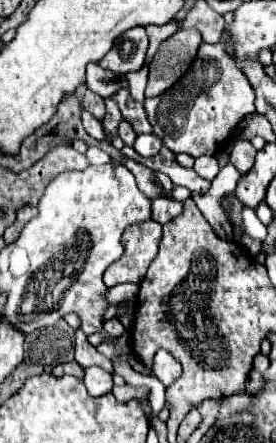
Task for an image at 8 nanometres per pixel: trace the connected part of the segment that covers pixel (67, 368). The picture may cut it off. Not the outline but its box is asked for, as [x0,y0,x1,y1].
[52,361,84,379]

